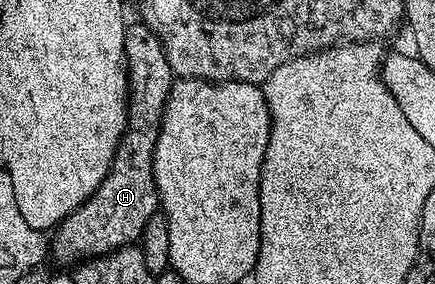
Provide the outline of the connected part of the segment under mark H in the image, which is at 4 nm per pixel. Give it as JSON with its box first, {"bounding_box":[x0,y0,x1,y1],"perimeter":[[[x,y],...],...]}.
{"bounding_box":[49,22,173,265],"perimeter":[[[133,22],[125,30],[123,63],[127,66],[127,128],[115,151],[111,169],[95,193],[73,210],[54,229],[49,256],[59,264],[78,265],[118,248],[134,245],[145,230],[145,222],[160,211],[159,191],[153,174],[153,154],[163,121],[163,108],[171,93],[173,73],[163,43],[148,24]]]}

